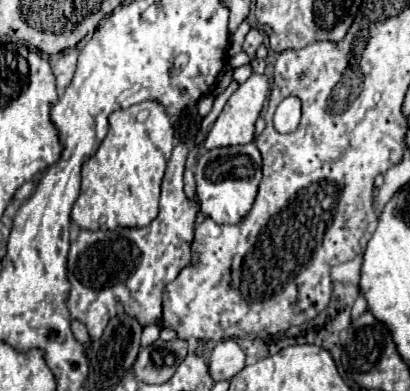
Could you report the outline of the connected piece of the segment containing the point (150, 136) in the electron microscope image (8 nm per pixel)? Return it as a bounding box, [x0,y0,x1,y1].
[72,100,174,230]

